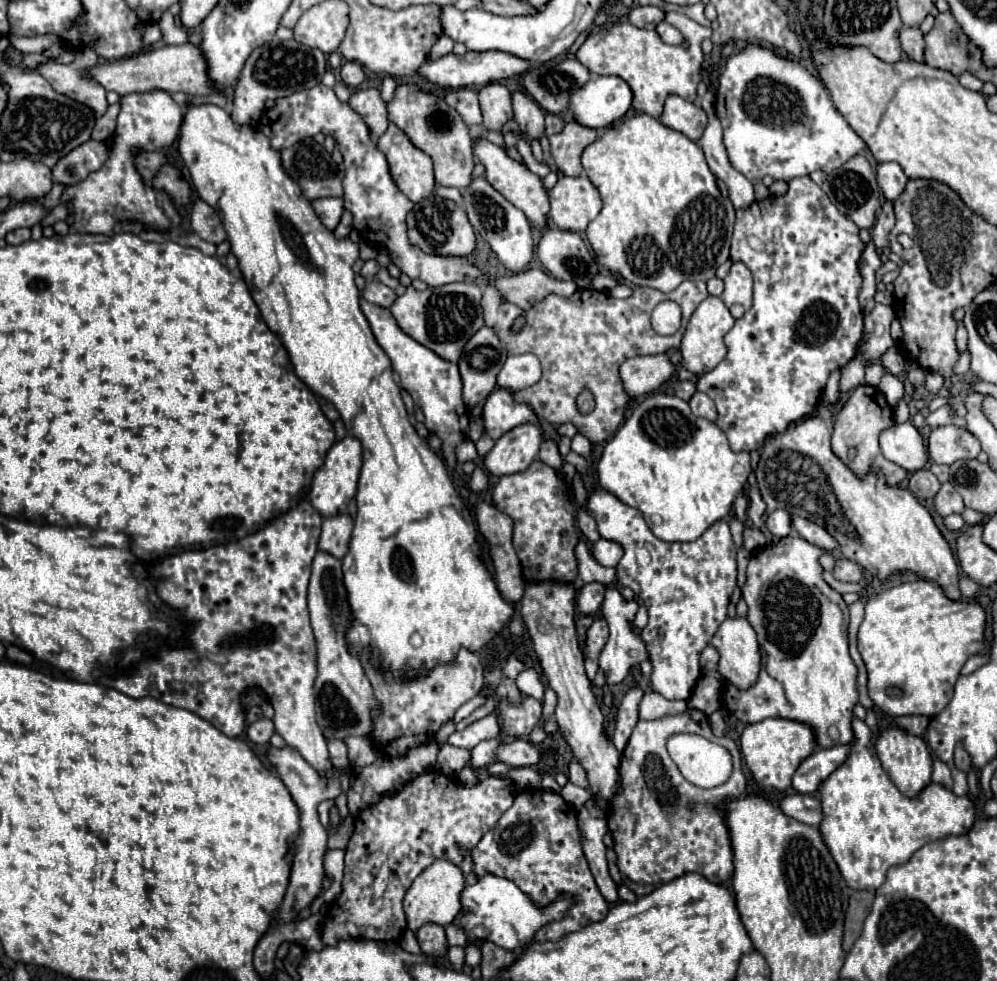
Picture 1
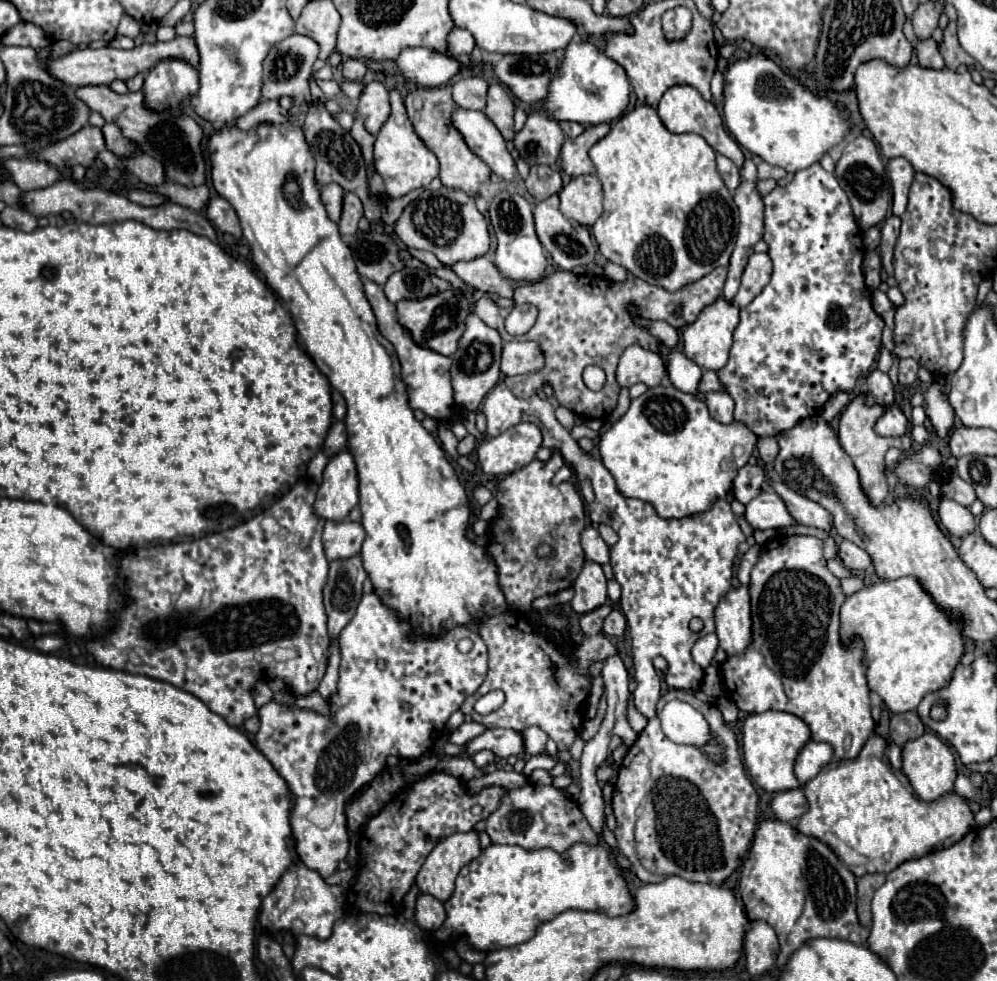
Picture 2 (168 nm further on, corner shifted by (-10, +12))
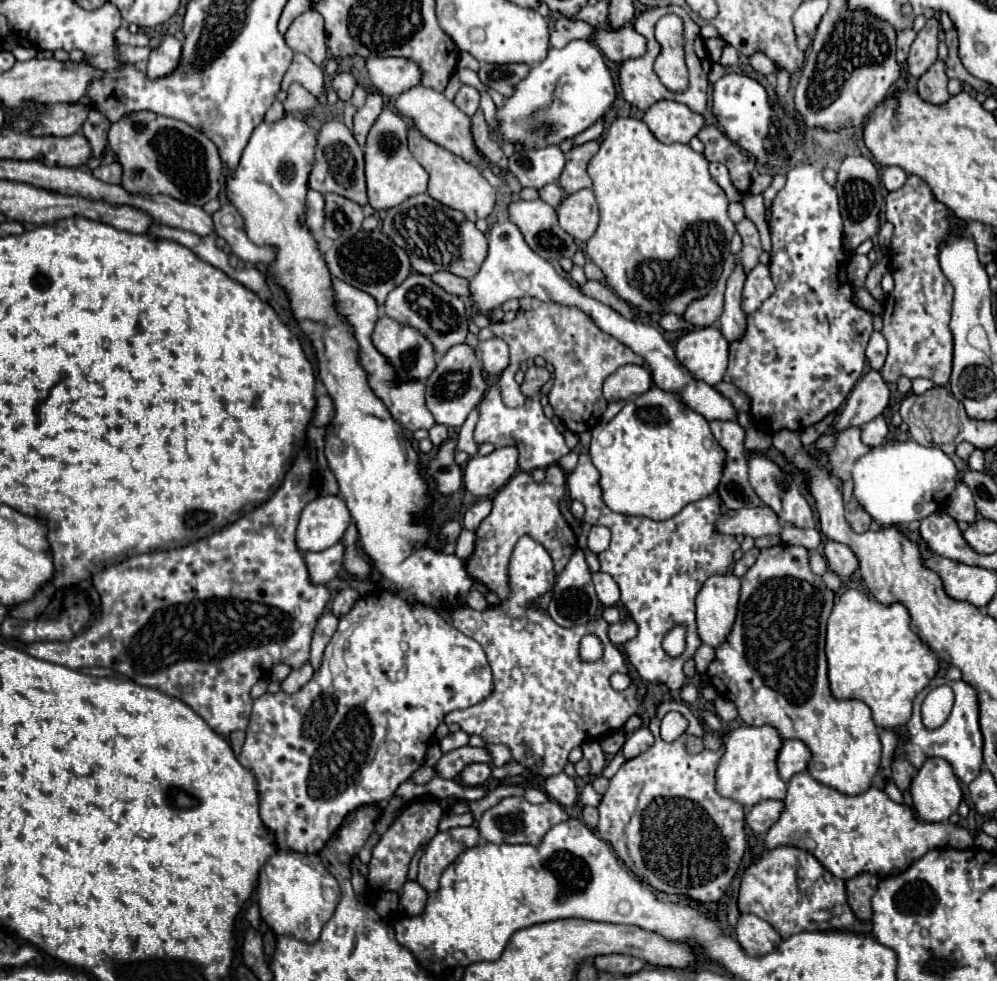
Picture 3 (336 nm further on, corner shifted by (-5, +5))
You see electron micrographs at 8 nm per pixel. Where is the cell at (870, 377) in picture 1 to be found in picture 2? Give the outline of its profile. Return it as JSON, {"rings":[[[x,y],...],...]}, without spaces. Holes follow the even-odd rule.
{"rings":[[[875,368],[865,382],[865,390],[867,390],[867,404],[883,404],[883,406],[891,406],[893,404],[893,384],[889,380],[889,376],[885,372],[881,372],[879,368]]]}

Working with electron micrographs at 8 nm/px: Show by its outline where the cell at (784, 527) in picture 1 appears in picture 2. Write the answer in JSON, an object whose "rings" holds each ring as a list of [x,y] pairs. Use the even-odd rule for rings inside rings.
{"rings":[[[763,490],[745,508],[747,508],[745,518],[755,530],[785,528],[785,526],[791,526],[795,522],[791,518],[791,514],[787,512],[787,506],[783,504],[781,496],[773,490]]]}

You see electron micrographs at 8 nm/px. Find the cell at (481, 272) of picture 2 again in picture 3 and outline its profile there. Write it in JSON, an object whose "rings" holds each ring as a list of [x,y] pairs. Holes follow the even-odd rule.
{"rings":[[[440,271],[440,273],[434,273],[432,275],[432,281],[436,285],[440,285],[444,291],[452,293],[452,295],[460,295],[460,297],[466,297],[470,293],[468,289],[468,281],[462,279],[462,277],[456,277],[456,275],[450,275],[448,271]]]}

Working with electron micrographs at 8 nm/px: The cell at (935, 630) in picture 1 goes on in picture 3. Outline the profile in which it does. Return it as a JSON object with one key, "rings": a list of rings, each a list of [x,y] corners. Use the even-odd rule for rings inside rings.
{"rings":[[[848,589],[834,603],[826,625],[826,659],[830,691],[836,699],[858,699],[872,709],[874,723],[882,729],[904,727],[910,721],[914,697],[930,683],[938,671],[936,655],[910,631],[910,615],[906,607],[894,603],[890,607],[872,601],[858,589]]]}

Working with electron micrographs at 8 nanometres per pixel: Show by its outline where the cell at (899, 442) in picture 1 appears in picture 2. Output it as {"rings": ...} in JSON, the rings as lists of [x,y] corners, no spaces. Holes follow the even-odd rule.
{"rings":[[[889,406],[885,414],[877,420],[875,430],[881,436],[905,436],[911,430],[911,422],[897,406]]]}

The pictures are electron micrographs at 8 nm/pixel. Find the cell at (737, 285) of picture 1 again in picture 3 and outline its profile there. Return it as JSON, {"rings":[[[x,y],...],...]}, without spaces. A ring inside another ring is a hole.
{"rings":[[[756,265],[744,283],[742,291],[742,309],[746,313],[754,313],[770,295],[774,293],[774,281],[770,277],[768,265]]]}

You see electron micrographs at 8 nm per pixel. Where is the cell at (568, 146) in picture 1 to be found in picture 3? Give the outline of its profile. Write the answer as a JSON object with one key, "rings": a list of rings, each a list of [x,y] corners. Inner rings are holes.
{"rings":[[[596,141],[584,143],[582,147],[574,147],[570,153],[566,153],[566,167],[564,167],[558,183],[568,195],[576,193],[580,189],[592,187],[592,181],[586,173],[586,165],[596,153],[598,153],[598,143]]]}

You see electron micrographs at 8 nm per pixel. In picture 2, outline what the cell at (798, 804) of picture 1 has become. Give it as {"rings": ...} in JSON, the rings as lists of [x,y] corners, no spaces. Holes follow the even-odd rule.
{"rings":[[[795,788],[795,790],[779,792],[779,794],[773,798],[771,808],[773,808],[777,820],[791,822],[791,820],[801,818],[801,816],[807,812],[809,804],[807,804],[807,798],[805,798],[803,788]]]}

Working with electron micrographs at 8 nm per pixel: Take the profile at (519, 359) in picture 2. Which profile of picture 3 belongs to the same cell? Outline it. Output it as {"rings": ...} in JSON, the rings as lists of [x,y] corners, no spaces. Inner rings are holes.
{"rings":[[[498,337],[480,341],[478,353],[482,367],[490,373],[490,377],[498,377],[508,367],[508,345]]]}

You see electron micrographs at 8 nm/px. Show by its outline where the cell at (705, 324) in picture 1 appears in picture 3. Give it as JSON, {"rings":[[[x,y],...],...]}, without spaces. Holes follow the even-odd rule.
{"rings":[[[716,327],[694,329],[678,339],[676,357],[694,379],[716,385],[726,373],[728,343]]]}

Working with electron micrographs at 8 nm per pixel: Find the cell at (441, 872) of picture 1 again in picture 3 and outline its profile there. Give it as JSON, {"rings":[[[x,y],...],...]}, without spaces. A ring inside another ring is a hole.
{"rings":[[[454,827],[438,831],[426,845],[418,863],[418,883],[430,893],[438,889],[442,871],[468,847],[478,845],[480,835],[476,827]]]}

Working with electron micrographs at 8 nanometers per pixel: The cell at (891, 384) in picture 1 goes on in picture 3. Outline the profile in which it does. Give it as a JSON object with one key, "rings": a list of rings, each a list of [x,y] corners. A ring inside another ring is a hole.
{"rings":[[[874,331],[870,335],[868,347],[866,347],[866,357],[870,361],[870,367],[880,371],[880,367],[884,365],[884,359],[886,359],[886,339],[880,331]]]}

